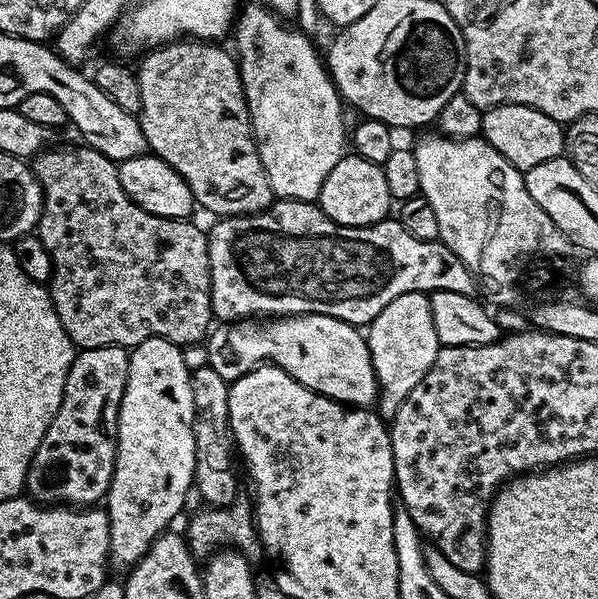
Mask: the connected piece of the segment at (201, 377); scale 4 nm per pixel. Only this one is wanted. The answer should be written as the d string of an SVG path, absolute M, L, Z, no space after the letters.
M206 365L191 371L191 392L195 404L195 476L193 478L196 492L202 496L207 505L229 506L236 501L239 492L238 480L232 464L234 443L229 428L229 383Z

